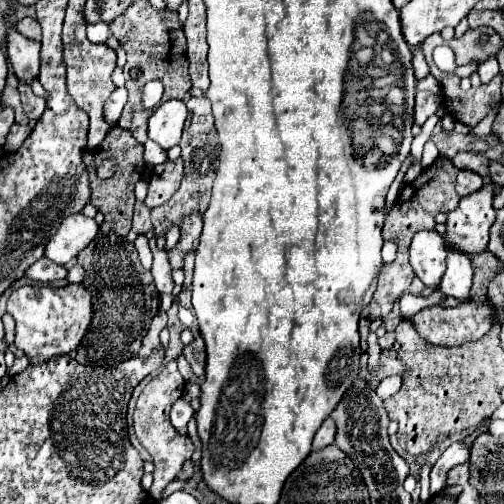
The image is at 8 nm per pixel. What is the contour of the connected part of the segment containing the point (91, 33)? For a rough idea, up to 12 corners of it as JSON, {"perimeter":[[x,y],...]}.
{"perimeter":[[88,23],[86,35],[92,43],[110,37],[106,23]]}

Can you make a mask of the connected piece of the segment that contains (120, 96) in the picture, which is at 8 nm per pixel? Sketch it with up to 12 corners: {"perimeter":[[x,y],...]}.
{"perimeter":[[124,87],[112,91],[104,109],[104,121],[114,125],[128,99]]}

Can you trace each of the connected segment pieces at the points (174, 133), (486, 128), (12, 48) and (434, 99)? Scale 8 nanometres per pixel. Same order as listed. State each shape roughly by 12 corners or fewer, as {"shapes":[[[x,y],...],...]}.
{"shapes":[[[162,103],[148,121],[148,139],[162,149],[178,145],[186,105]],[[498,107],[472,128],[472,134],[479,139],[491,133],[492,123]],[[8,29],[8,59],[20,83],[32,85],[40,45]],[[418,91],[414,103],[414,125],[434,115],[442,101],[438,95]]]}

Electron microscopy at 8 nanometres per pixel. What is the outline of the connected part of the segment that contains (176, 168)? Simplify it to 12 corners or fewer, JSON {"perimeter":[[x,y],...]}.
{"perimeter":[[182,159],[154,167],[144,205],[166,203],[180,187]]}

